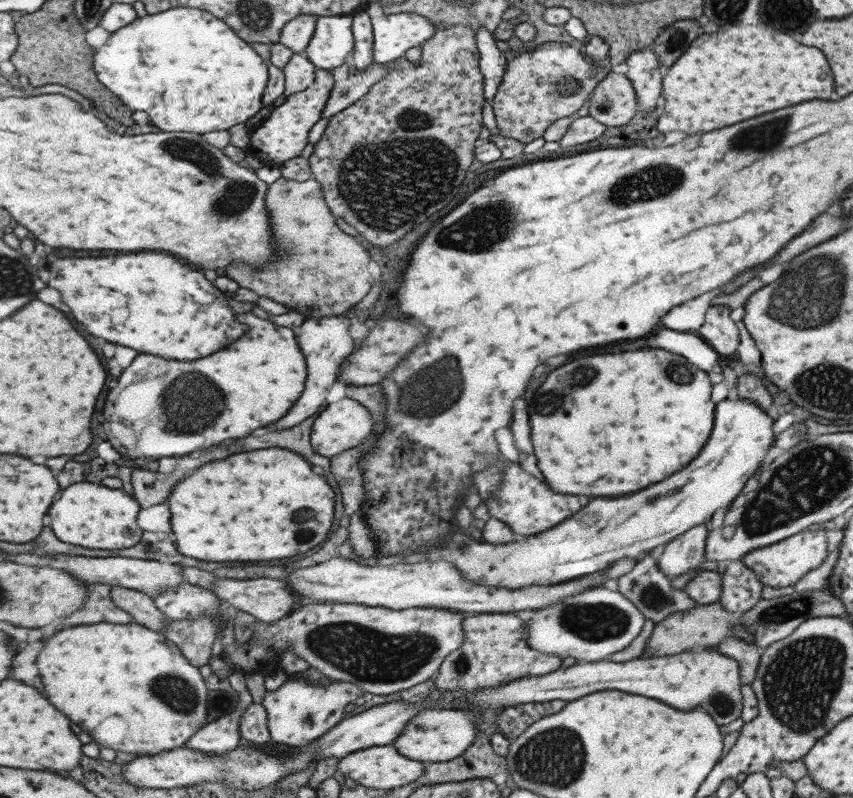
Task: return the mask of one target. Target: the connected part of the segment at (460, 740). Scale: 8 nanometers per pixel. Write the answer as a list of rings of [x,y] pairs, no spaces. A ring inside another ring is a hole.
[[[423,709],[416,714],[403,729],[403,734],[397,737],[393,745],[403,756],[409,756],[411,760],[422,760],[423,762],[447,762],[461,756],[475,742],[475,737],[479,732],[477,722],[473,713],[466,709]]]

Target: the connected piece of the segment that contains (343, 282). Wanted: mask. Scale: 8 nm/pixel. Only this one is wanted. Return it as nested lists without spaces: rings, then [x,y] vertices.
[[[281,176],[269,185],[266,204],[273,216],[275,238],[287,254],[281,262],[261,272],[245,264],[231,264],[227,268],[229,278],[237,280],[243,288],[251,288],[261,296],[295,308],[305,318],[343,314],[373,290],[371,284],[375,280],[369,270],[369,252],[359,240],[337,226],[336,216],[327,205],[322,184],[317,179],[297,181]]]

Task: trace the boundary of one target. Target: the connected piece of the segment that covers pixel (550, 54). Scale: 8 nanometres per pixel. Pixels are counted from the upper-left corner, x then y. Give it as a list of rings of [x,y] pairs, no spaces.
[[[546,42],[537,46],[532,52],[517,55],[508,64],[503,83],[491,104],[500,135],[520,140],[523,144],[543,138],[551,124],[557,122],[559,118],[570,117],[575,110],[581,108],[581,104],[587,100],[593,86],[597,86],[598,82],[607,76],[608,66],[609,64],[605,60],[603,62],[593,61],[589,58],[583,60],[581,52],[579,54],[575,48],[558,42]]]

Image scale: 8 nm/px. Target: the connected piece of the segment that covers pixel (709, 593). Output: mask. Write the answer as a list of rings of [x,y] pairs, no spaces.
[[[705,566],[702,572],[685,584],[683,591],[699,605],[718,602],[721,593],[720,572]]]

